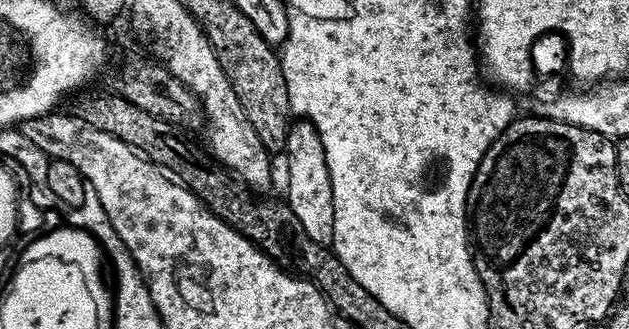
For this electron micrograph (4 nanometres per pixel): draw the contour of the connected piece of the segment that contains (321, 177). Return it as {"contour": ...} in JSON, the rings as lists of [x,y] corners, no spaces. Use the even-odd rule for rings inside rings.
{"contour":[[[304,119],[292,122],[284,148],[287,157],[287,197],[285,203],[298,216],[303,231],[315,243],[332,246],[334,239],[334,192],[331,191],[330,173],[327,171],[326,152],[317,128]]]}

